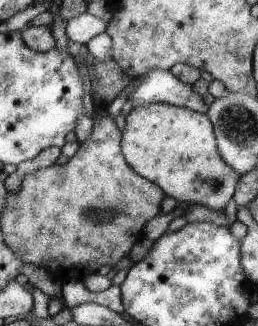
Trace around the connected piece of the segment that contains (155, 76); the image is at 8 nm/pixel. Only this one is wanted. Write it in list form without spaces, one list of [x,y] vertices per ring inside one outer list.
[[[152,69],[141,76],[143,81],[127,97],[132,108],[159,102],[207,115],[208,106],[203,103],[201,96],[189,84],[174,77],[169,70]]]

